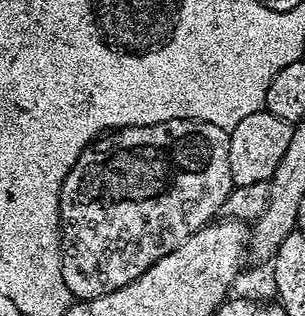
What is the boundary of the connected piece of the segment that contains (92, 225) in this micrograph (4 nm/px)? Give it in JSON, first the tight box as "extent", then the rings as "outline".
{"extent":[61,120,235,300],"outline":[[[172,120],[159,122],[151,126],[127,126],[110,131],[93,141],[85,153],[75,162],[71,174],[61,187],[61,269],[63,284],[77,300],[99,298],[103,294],[111,294],[139,278],[155,262],[164,260],[171,250],[175,250],[183,242],[197,235],[199,229],[206,224],[214,223],[220,213],[223,202],[227,202],[227,194],[235,187],[231,178],[231,158],[229,157],[229,132],[219,126],[211,126],[198,120]]]}

